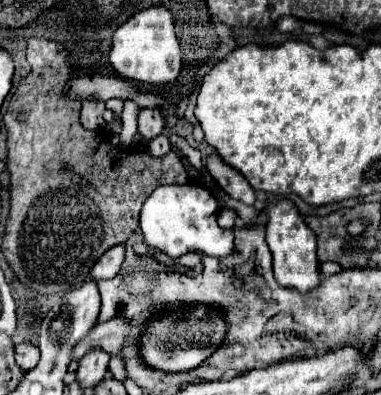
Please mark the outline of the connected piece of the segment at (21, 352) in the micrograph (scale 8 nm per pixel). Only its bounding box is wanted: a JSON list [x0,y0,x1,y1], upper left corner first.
[16,341,40,371]

